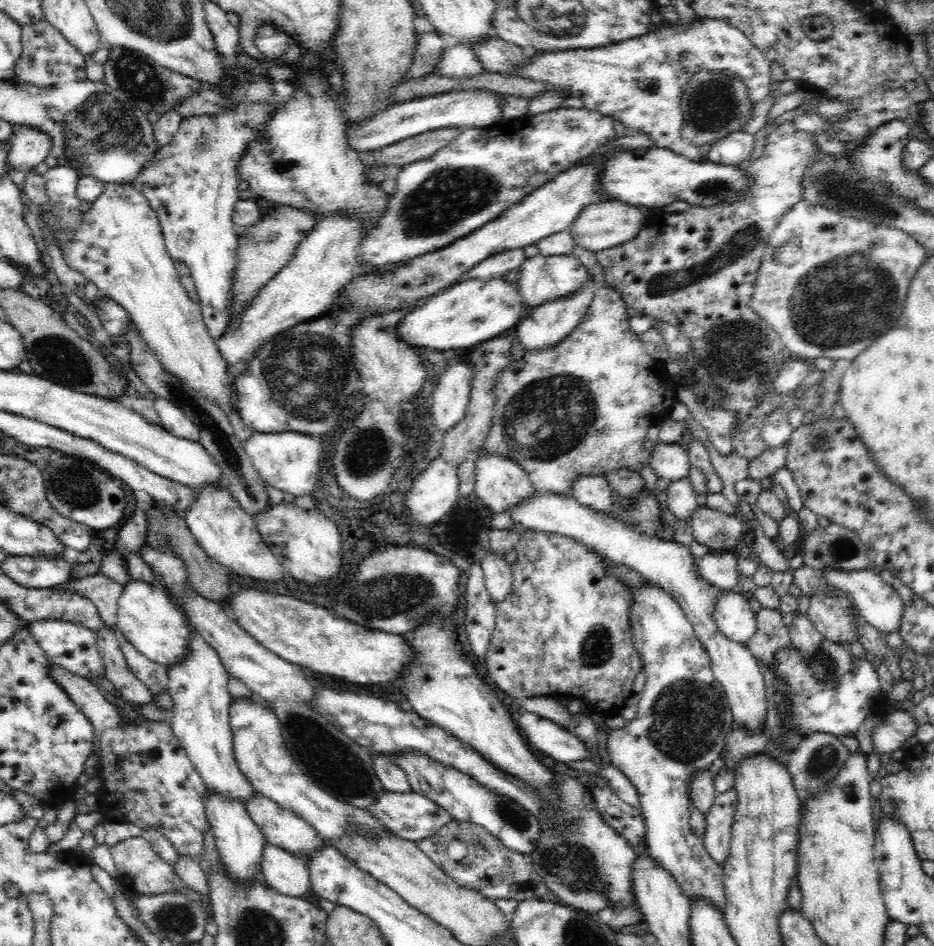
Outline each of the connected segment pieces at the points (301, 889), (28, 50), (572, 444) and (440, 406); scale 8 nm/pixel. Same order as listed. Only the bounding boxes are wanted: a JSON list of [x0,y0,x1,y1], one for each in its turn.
[[260,840,310,898],[14,17,91,87],[481,286,674,494],[431,361,473,430]]

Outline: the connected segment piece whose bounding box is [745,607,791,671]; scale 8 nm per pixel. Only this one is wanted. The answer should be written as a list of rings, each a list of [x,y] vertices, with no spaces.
[[[763,607],[758,610],[755,613],[758,632],[745,645],[757,660],[768,664],[771,671],[772,664],[774,664],[774,654],[791,644],[789,628],[784,626],[782,616],[780,610],[770,610],[770,608]]]

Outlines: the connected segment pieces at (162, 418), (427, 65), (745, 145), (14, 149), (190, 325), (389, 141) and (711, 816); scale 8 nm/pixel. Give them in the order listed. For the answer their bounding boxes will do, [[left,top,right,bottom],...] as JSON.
[[154,398,200,442],[408,32,443,78],[706,132,754,165],[8,125,52,172],[60,182,236,417],[347,88,502,155],[703,790,736,867]]

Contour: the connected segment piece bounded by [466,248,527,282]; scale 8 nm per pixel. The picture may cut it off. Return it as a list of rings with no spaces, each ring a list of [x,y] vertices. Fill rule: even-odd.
[[[523,248],[505,250],[500,254],[492,255],[479,262],[474,268],[466,273],[466,278],[478,279],[482,282],[491,281],[497,278],[504,278],[510,271],[515,271],[524,264],[527,259]]]

